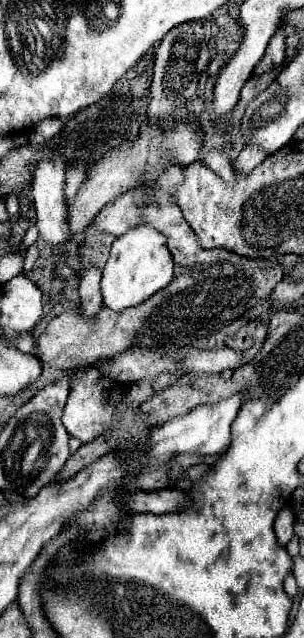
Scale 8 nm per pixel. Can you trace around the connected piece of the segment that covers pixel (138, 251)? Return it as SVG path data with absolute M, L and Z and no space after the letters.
M147 224L131 228L127 234L119 236L111 246L111 256L103 268L101 278L103 304L117 312L141 304L173 280L173 266L173 258L167 250L167 238L161 232Z

